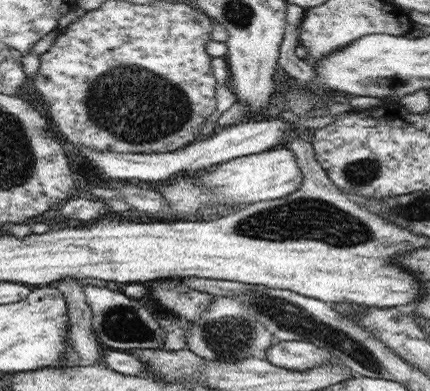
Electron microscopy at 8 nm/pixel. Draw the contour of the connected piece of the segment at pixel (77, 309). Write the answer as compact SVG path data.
M74 278L58 280L56 287L64 295L68 303L68 323L70 323L70 338L74 350L80 356L81 365L89 366L100 363L100 341L94 333L90 306L84 296L84 286L74 282Z

